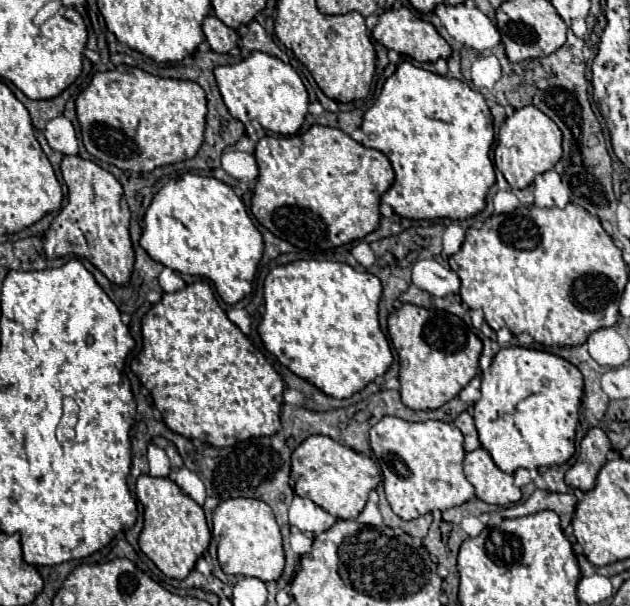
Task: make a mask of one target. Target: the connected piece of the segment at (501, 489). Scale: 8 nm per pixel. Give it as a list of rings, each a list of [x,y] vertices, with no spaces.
[[[485,448],[465,454],[463,472],[473,484],[475,496],[487,504],[509,506],[521,500],[521,490],[513,484],[513,476],[501,472]]]

